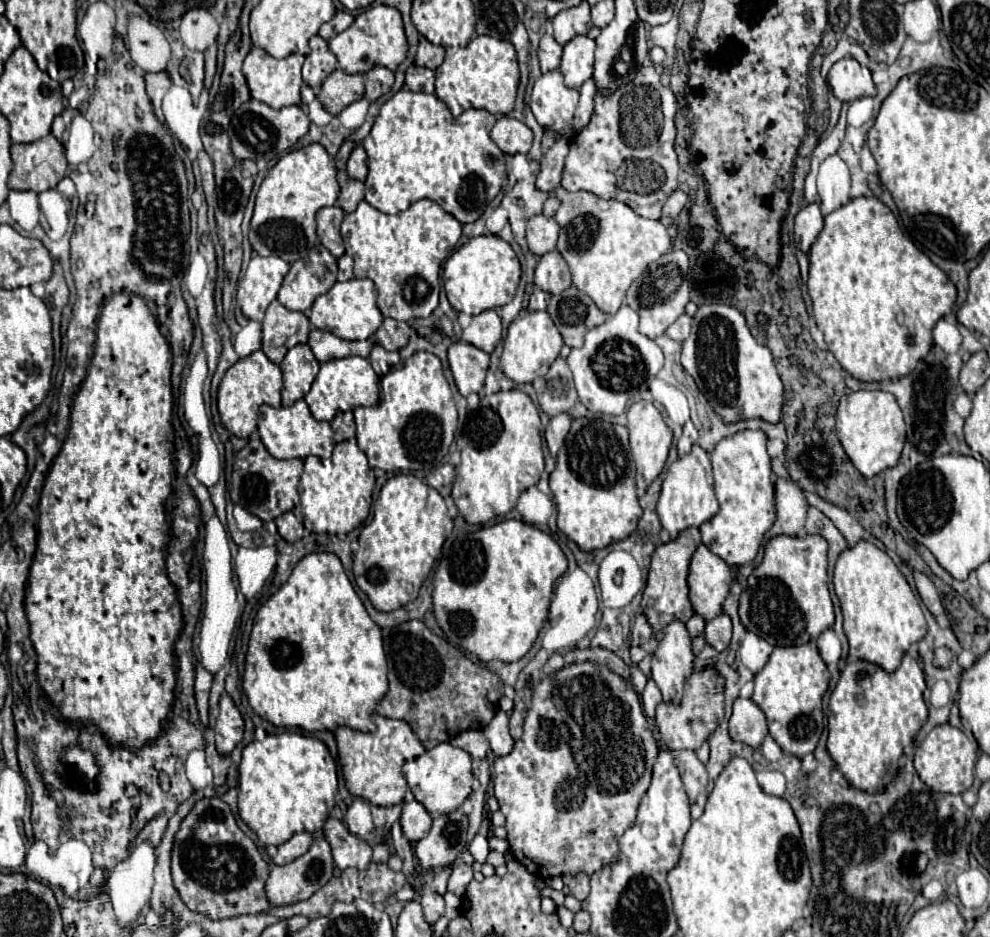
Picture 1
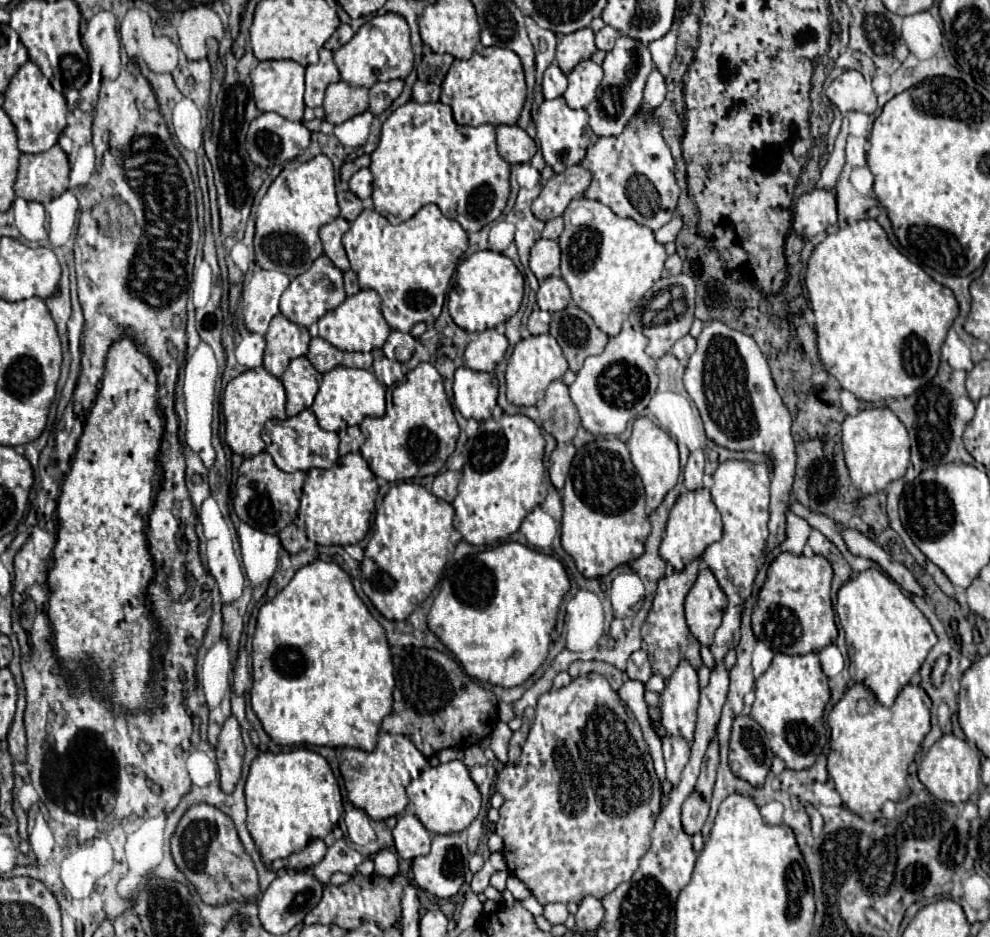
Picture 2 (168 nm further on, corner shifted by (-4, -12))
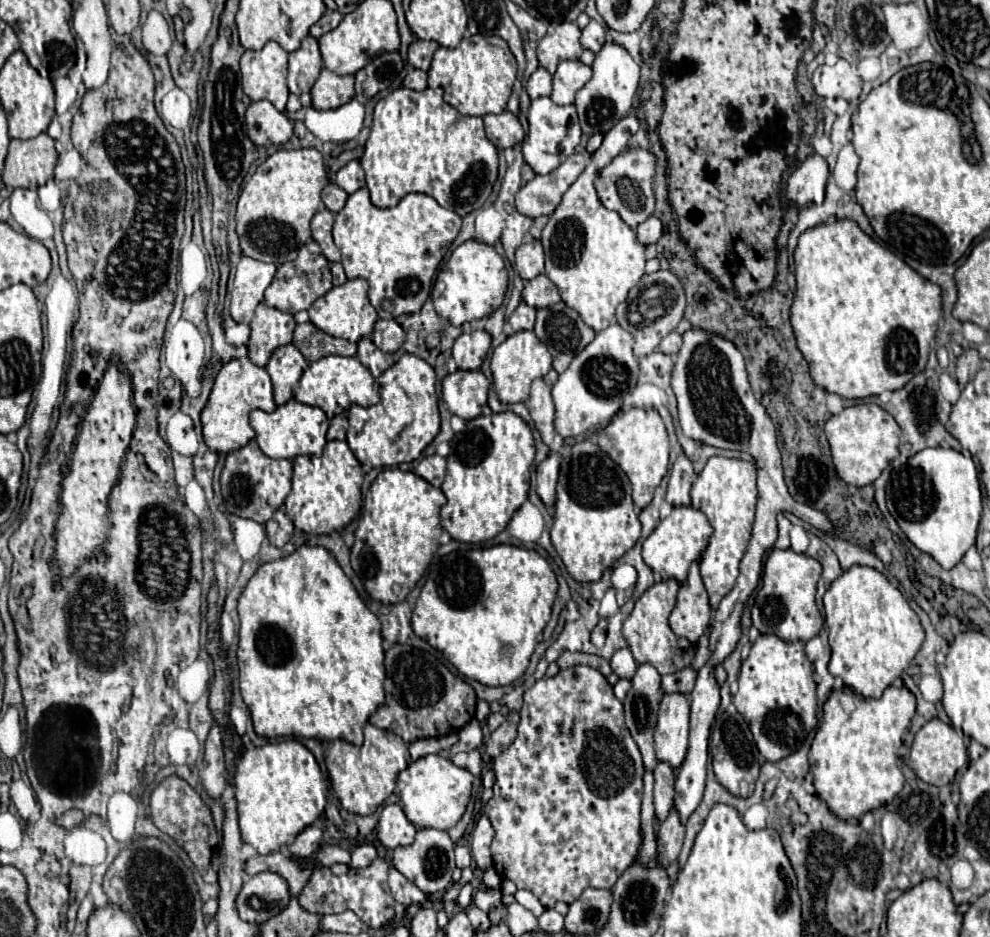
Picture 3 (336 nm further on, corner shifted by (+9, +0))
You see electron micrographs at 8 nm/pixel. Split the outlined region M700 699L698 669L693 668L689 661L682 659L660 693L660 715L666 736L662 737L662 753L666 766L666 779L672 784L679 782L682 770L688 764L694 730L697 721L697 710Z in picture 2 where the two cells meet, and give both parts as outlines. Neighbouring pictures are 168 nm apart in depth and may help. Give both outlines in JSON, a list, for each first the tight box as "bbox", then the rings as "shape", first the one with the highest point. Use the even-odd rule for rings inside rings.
[{"bbox":[660,659,700,745],"shape":[[[682,659],[660,693],[660,715],[666,735],[681,736],[692,745],[700,699],[698,669]]]},{"bbox":[661,735,691,785],"shape":[[[666,735],[661,739],[666,779],[674,785],[679,782],[682,770],[685,769],[690,760],[691,745],[681,736]]]}]

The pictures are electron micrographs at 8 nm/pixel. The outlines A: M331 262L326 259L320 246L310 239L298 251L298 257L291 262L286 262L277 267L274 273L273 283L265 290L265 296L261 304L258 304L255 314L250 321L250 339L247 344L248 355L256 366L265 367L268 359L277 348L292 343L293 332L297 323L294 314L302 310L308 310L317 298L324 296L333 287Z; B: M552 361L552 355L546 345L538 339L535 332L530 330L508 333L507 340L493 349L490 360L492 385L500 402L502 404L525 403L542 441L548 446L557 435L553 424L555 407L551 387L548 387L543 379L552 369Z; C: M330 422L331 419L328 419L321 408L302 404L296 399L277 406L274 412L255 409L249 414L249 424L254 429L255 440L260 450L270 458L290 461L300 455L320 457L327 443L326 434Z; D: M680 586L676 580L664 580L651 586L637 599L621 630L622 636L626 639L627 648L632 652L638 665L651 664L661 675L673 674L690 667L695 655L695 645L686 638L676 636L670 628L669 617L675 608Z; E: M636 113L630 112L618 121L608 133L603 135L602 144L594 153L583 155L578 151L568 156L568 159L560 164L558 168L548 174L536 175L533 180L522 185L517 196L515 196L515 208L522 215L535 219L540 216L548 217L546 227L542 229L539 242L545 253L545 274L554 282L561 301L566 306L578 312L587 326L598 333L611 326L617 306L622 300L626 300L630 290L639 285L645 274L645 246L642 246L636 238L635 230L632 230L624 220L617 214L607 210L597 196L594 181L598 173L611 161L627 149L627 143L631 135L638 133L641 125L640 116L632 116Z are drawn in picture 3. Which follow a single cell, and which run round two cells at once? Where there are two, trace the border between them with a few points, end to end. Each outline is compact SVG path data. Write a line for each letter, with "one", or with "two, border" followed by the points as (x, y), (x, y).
A: two, border (263, 301), (278, 309), (293, 315)
B: two, border (542, 379), (537, 377), (531, 382), (525, 403)
C: one
D: one
E: two, border (589, 155), (584, 169), (567, 188), (549, 217)

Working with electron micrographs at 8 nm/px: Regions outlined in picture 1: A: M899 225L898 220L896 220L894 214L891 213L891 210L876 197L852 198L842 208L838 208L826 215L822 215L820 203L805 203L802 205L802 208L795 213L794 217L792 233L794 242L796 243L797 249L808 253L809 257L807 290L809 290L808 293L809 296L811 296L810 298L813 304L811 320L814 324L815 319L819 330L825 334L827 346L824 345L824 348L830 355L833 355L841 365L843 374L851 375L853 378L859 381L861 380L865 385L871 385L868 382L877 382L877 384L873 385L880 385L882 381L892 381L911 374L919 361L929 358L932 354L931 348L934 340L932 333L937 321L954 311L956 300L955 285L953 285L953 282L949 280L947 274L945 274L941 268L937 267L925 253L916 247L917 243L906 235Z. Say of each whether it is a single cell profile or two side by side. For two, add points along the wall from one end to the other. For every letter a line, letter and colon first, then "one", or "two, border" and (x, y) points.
A: two, border (824, 215), (823, 226), (810, 245), (808, 253)

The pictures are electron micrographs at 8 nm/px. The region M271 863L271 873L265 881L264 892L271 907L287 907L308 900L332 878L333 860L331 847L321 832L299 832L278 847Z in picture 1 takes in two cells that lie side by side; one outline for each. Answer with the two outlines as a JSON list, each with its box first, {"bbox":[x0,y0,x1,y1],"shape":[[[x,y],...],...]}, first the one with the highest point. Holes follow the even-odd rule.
[{"bbox":[271,832,314,865],"shape":[[[299,832],[291,836],[287,842],[279,846],[271,864],[284,865],[289,864],[293,860],[305,854],[314,842],[314,833],[312,832]]]},{"bbox":[264,832,334,907],"shape":[[[321,832],[314,835],[311,848],[289,864],[271,864],[271,873],[265,881],[264,892],[271,907],[287,907],[303,900],[308,900],[315,892],[319,891],[332,878],[334,865],[331,856],[331,847],[322,836]]]}]

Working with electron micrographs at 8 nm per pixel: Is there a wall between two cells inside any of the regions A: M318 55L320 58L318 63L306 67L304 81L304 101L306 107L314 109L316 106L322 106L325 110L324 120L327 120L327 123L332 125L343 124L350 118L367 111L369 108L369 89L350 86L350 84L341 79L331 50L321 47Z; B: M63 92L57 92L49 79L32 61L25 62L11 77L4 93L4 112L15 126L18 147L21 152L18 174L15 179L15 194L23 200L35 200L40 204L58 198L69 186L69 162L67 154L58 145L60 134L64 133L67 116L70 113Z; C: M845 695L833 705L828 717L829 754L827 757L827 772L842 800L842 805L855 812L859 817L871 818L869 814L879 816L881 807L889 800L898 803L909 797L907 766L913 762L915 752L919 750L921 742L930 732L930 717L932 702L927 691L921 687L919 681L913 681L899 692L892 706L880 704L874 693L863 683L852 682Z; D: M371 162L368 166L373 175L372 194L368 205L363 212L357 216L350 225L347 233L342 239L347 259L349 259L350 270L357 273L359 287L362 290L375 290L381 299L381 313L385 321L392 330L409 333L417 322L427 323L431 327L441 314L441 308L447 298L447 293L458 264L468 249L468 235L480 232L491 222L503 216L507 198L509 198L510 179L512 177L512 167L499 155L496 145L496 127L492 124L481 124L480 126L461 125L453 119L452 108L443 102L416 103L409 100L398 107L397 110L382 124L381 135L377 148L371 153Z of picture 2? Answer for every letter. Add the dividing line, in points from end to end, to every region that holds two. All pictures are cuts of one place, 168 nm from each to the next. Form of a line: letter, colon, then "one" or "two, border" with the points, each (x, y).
A: two, border (341, 80), (334, 81), (326, 88), (321, 102), (322, 105)
B: two, border (57, 143), (54, 143), (40, 153), (21, 153)
C: one
D: two, border (367, 205), (395, 224), (407, 219), (423, 205), (433, 203), (468, 234)

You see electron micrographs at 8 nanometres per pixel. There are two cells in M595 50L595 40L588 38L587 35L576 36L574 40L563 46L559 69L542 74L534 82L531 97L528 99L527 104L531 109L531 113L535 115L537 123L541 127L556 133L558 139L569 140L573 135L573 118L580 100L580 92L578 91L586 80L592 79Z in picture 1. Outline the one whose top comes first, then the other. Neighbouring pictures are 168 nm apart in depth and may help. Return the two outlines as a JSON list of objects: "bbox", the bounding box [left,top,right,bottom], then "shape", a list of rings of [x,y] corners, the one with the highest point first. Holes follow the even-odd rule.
[{"bbox":[559,35,595,91],"shape":[[[587,35],[576,36],[563,46],[559,70],[567,87],[579,91],[586,80],[592,79],[595,50],[595,40]]]},{"bbox":[527,71,580,139],"shape":[[[561,71],[542,74],[533,85],[527,104],[541,127],[556,133],[558,139],[570,139],[580,92],[567,87]]]}]

